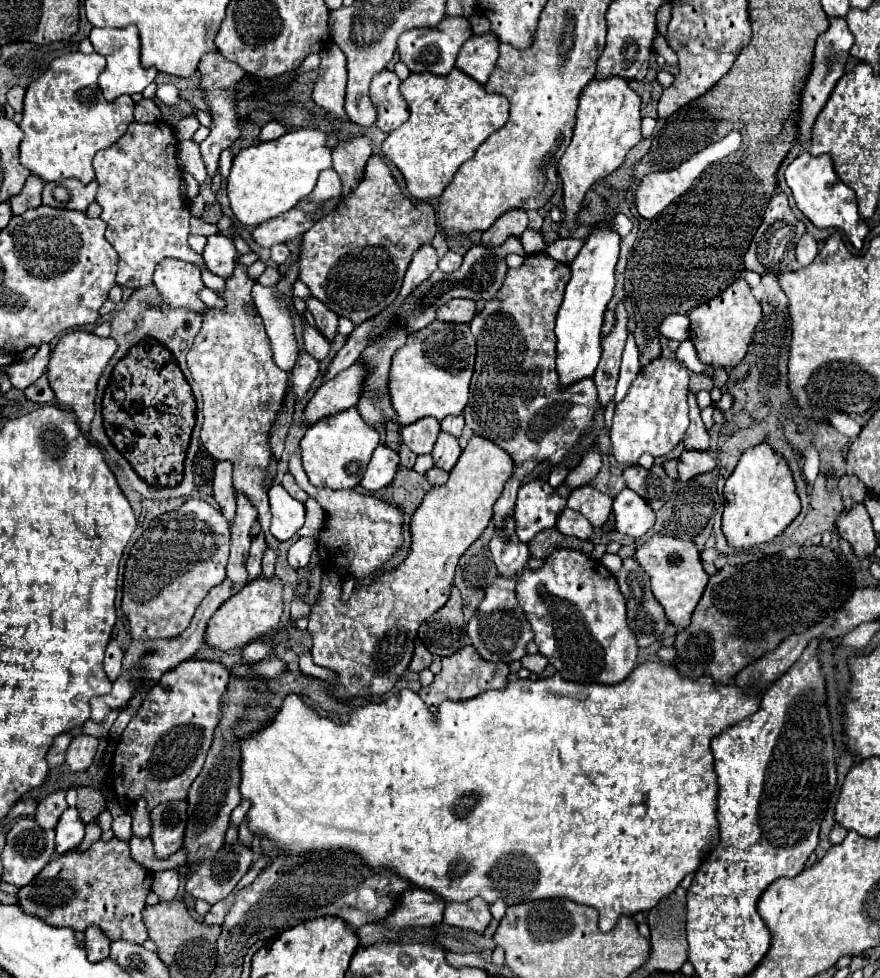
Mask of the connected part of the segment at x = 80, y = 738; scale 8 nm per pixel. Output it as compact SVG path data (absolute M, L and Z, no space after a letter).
M84 734L74 736L68 746L68 752L66 752L66 764L68 764L70 772L88 770L94 760L96 748L98 748L98 738L84 736Z

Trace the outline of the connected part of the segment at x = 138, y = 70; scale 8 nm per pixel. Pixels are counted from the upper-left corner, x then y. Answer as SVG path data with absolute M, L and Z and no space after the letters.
M136 26L128 28L92 28L90 42L98 54L106 58L106 68L100 74L100 88L108 102L116 100L122 94L142 94L148 84L154 82L158 70L156 68L142 68L140 66L140 38Z

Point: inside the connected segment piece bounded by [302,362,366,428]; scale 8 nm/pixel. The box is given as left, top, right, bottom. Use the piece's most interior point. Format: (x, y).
(342, 393)

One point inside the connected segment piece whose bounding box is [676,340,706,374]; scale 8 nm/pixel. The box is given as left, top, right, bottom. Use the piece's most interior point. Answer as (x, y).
(685, 352)

